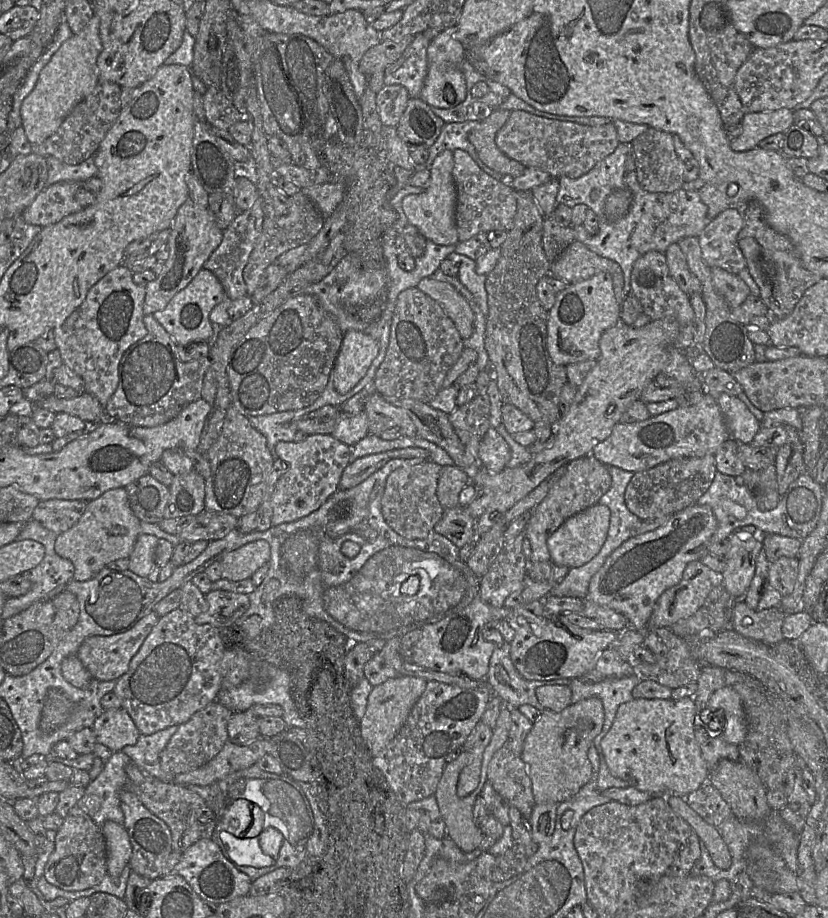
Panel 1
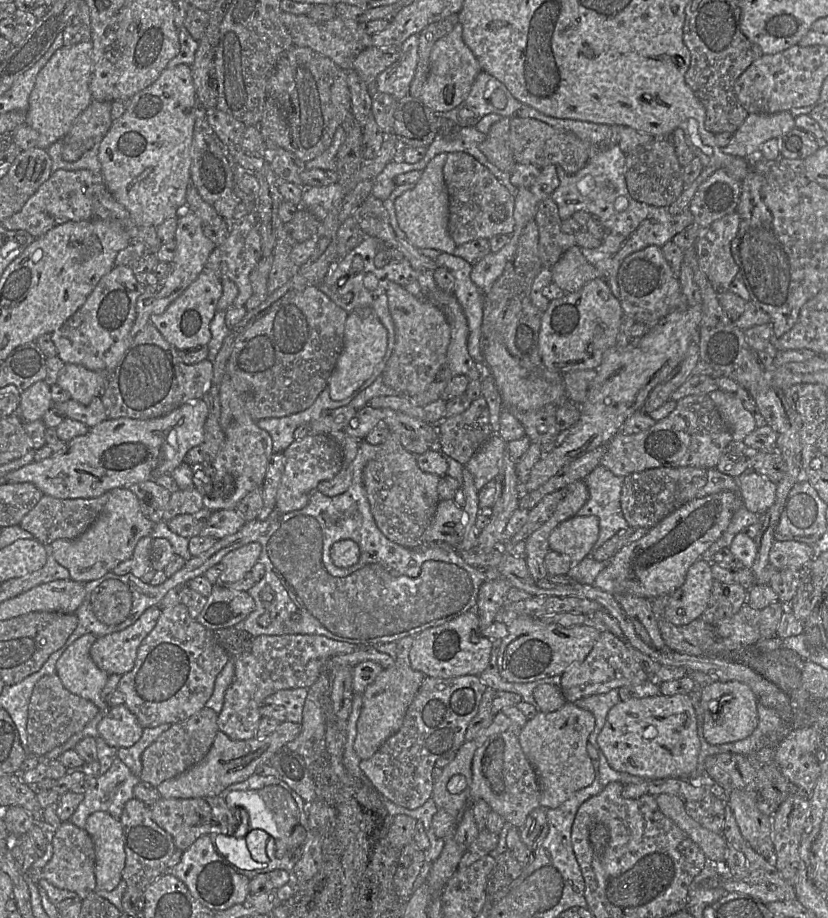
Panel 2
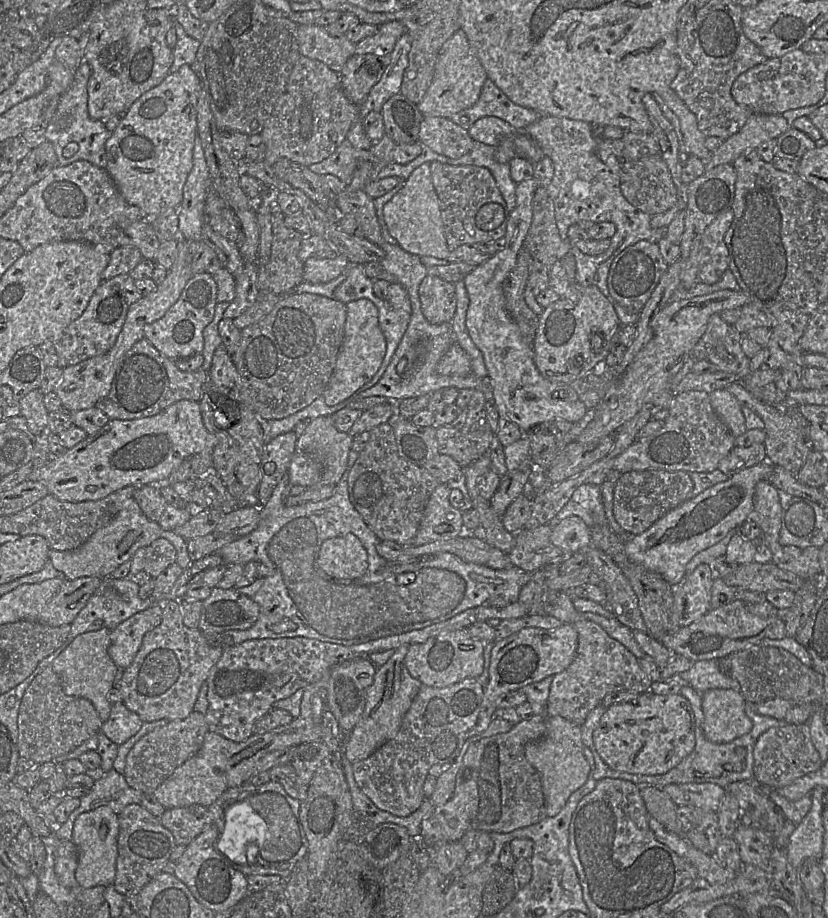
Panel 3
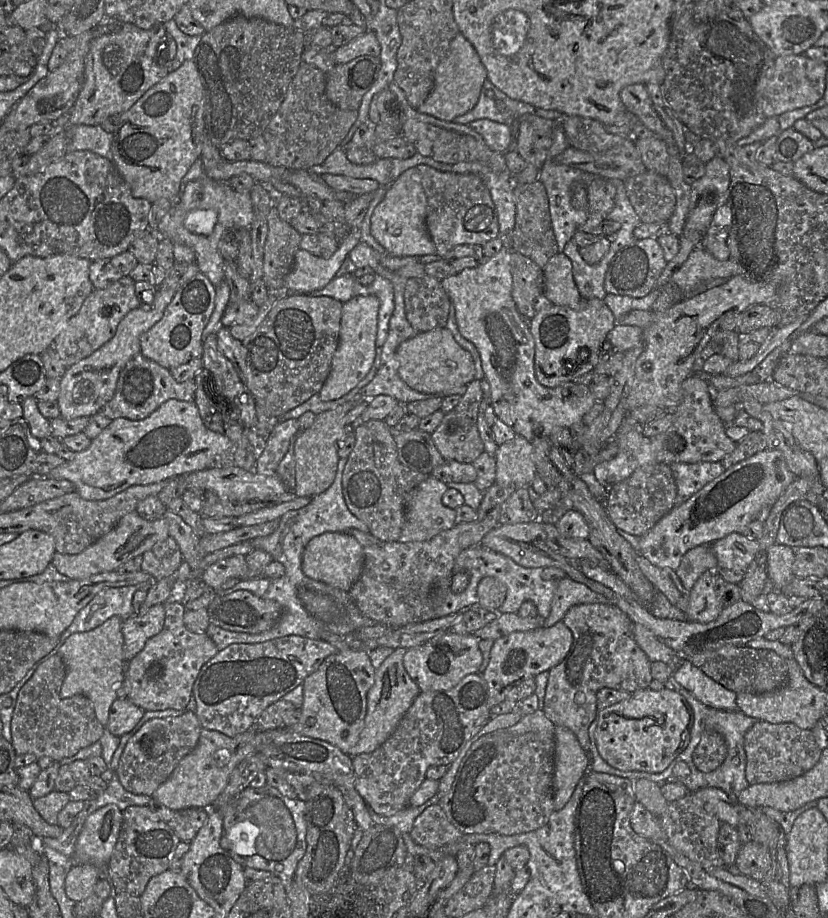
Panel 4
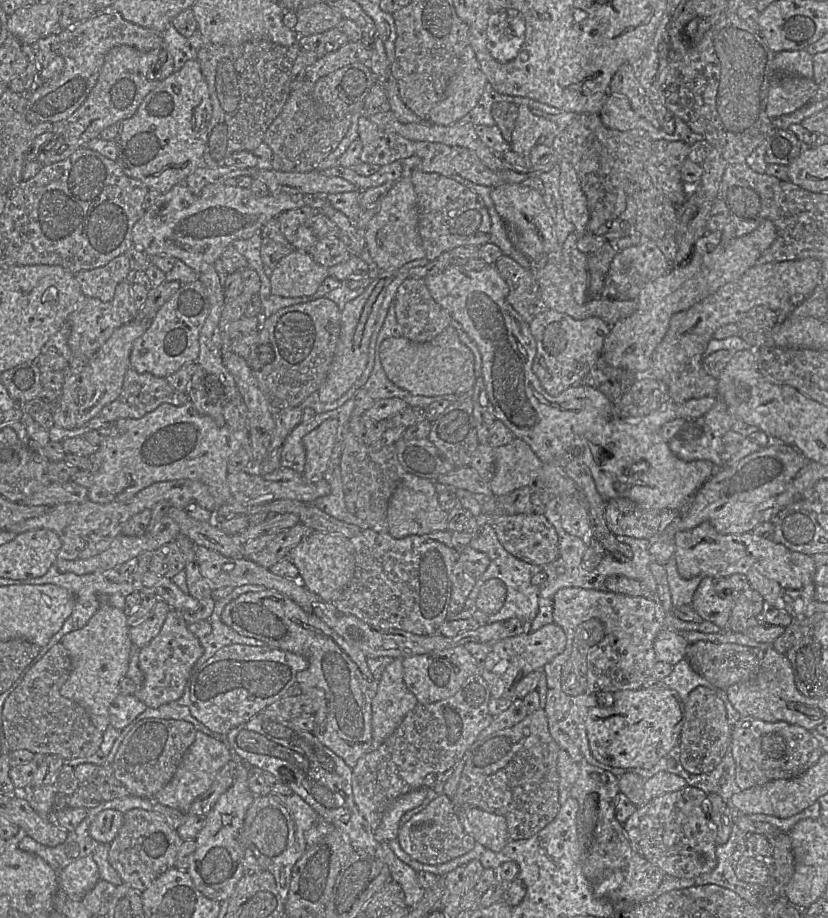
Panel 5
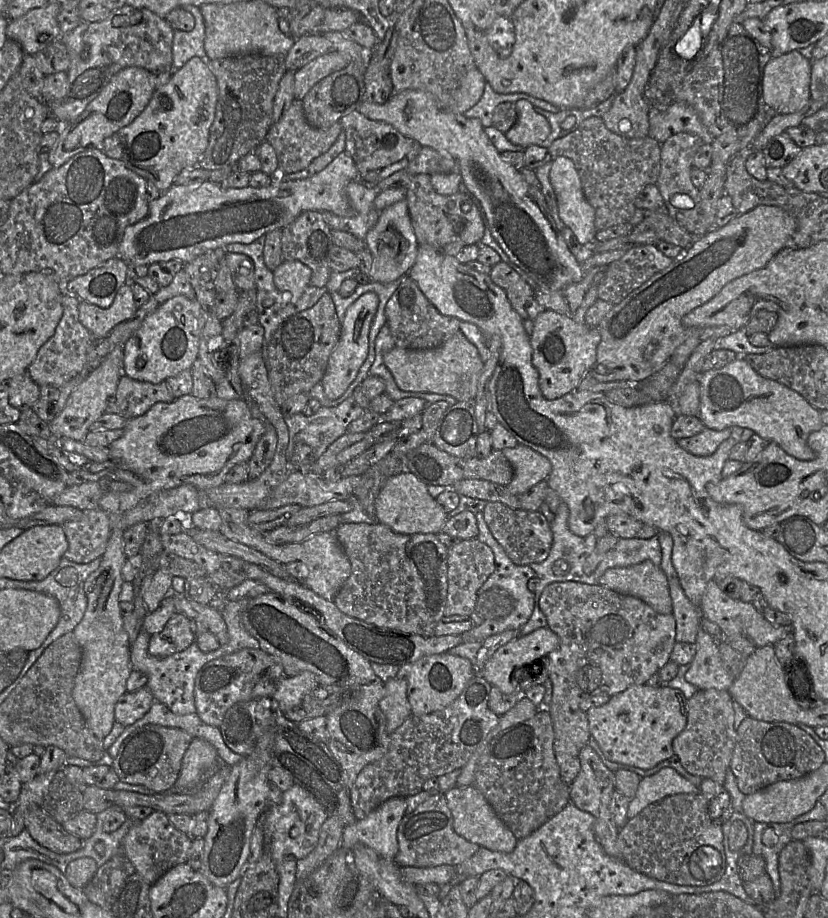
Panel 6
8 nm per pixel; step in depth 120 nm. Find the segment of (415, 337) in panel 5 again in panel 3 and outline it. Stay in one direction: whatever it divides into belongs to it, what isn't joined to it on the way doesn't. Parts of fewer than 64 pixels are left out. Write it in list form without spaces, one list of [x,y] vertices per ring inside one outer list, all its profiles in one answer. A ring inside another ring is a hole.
[[[427,275],[419,286],[421,311],[430,324],[451,322],[456,310],[455,284]]]

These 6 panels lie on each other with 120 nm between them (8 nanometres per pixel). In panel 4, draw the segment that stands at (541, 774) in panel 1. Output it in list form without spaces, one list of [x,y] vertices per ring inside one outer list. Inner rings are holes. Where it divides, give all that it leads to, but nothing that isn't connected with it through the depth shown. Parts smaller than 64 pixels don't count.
[[[556,726],[553,776],[555,811],[561,810],[570,800],[588,764],[586,752],[575,734],[566,727]]]

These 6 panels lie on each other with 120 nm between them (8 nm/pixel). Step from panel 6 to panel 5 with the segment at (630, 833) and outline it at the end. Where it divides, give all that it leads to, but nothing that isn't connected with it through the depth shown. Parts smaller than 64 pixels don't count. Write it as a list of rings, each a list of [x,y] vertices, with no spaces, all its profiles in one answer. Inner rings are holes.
[[[687,786],[654,798],[625,821],[624,829],[633,849],[665,875],[691,879],[717,866],[718,844],[708,816],[708,795],[696,787]]]

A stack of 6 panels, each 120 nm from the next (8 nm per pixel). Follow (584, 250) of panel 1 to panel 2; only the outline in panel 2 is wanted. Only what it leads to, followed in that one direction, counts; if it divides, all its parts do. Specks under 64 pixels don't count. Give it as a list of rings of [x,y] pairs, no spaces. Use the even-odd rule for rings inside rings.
[[[570,247],[551,268],[553,282],[566,293],[580,290],[589,281],[601,277],[601,272],[594,267],[582,253],[581,247]]]

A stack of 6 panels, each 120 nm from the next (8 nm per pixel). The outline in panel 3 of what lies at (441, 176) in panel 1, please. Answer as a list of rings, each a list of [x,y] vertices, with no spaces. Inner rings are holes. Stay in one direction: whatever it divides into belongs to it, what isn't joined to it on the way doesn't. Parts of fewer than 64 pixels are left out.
[[[430,163],[416,168],[402,183],[403,187],[383,208],[384,222],[390,235],[407,253],[446,259],[450,251],[445,238],[439,199],[432,182]]]

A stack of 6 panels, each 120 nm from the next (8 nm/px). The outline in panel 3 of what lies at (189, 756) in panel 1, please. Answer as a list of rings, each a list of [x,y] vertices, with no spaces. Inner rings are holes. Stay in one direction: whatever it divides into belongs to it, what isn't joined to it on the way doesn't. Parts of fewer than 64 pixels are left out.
[[[193,711],[185,719],[171,720],[145,734],[127,754],[123,773],[127,784],[144,794],[152,794],[178,767],[201,749],[208,731],[205,714]]]

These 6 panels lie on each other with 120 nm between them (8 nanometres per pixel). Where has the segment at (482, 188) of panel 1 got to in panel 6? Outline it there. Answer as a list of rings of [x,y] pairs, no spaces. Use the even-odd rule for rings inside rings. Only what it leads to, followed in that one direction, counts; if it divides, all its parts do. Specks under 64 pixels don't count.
[[[416,174],[407,186],[406,201],[412,227],[419,245],[443,249],[447,244],[463,241],[466,245],[479,244],[485,233],[481,212],[473,199],[462,192],[438,194],[431,185],[431,175]]]

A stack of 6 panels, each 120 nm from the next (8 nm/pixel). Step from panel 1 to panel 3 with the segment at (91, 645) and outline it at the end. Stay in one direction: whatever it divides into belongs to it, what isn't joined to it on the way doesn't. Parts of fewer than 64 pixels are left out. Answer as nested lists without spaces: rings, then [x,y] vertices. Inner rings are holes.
[[[153,603],[111,631],[108,654],[118,668],[125,669],[132,663],[144,635],[160,624],[162,613],[162,603]]]

